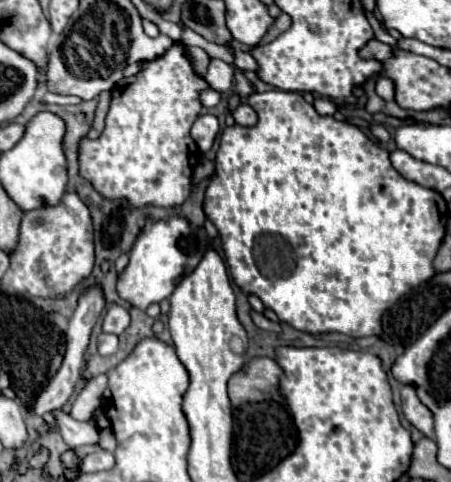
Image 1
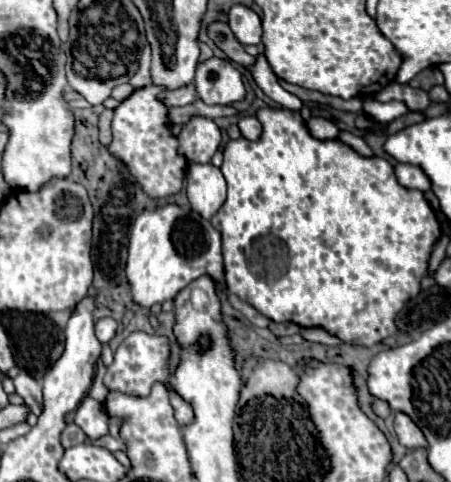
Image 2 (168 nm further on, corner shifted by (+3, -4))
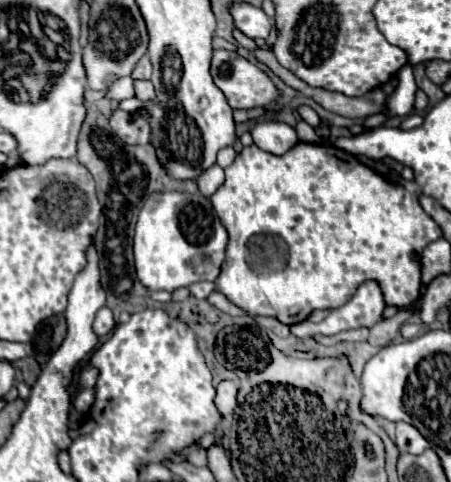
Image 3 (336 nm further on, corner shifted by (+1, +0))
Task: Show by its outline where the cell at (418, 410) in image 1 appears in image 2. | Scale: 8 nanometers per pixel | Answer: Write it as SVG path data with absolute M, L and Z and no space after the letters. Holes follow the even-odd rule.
M396 412L394 430L396 430L402 446L406 446L406 448L426 448L426 438L424 438L422 430L412 422L412 418L408 414Z

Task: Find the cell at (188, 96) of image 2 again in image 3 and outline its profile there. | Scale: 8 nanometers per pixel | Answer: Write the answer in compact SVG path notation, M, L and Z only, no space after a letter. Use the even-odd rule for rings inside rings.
M134 80L134 88L138 99L148 101L154 98L154 86L150 80Z

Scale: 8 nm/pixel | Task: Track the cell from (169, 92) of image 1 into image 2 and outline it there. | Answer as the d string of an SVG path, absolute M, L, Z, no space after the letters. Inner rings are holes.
M144 86L134 90L120 106L114 110L112 118L112 142L108 146L110 156L120 160L134 180L146 190L150 198L168 198L182 190L188 162L178 154L178 138L172 134L168 106L158 98L160 92L166 92L164 86Z

